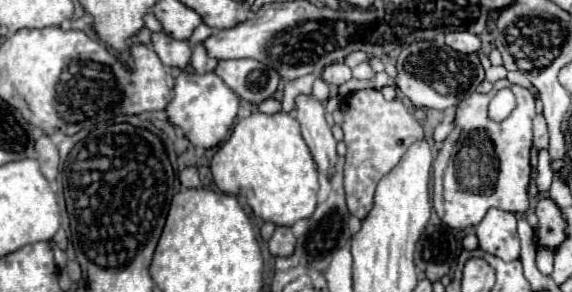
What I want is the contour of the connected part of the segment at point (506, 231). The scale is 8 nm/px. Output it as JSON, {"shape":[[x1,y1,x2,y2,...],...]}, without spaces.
{"shape":[[489,209,483,221,475,227,475,235,479,239,479,247,485,249,485,253,493,253,503,261,519,259,517,219,513,213]]}

